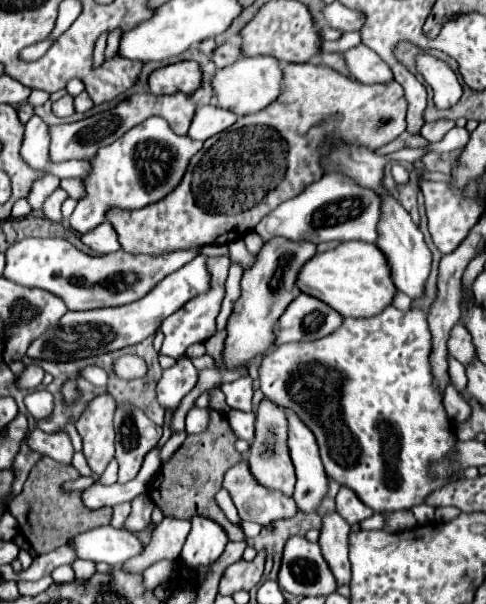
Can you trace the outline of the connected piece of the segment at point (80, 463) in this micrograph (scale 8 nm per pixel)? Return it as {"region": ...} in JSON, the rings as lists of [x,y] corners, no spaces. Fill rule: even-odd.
{"region":[[[76,452],[72,459],[72,465],[78,470],[81,476],[91,476],[95,482],[99,482],[99,476],[93,473],[89,468],[86,459],[84,459],[82,452]]]}

